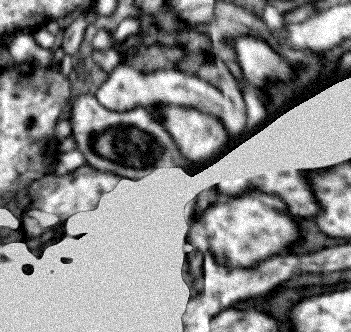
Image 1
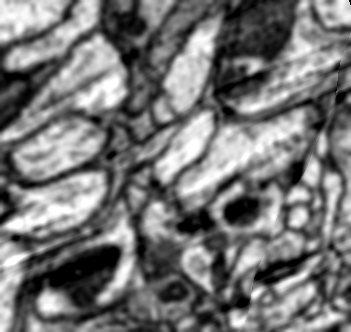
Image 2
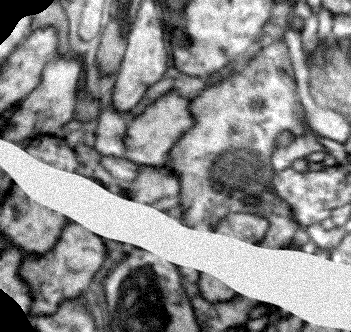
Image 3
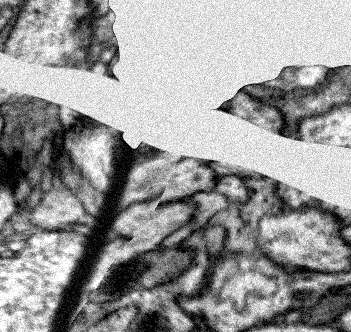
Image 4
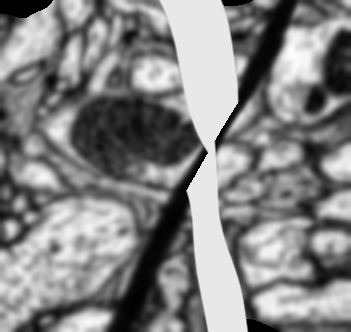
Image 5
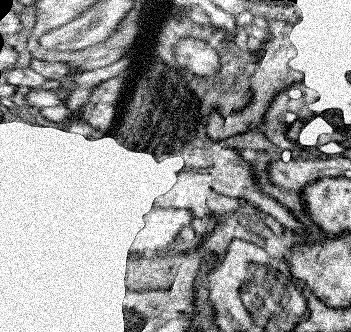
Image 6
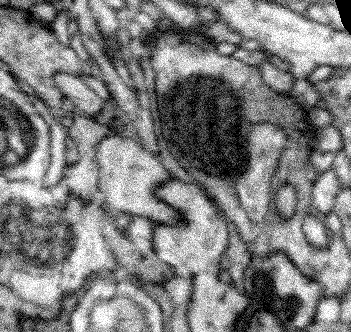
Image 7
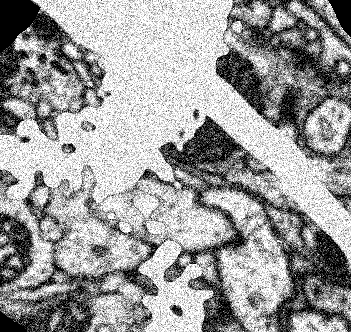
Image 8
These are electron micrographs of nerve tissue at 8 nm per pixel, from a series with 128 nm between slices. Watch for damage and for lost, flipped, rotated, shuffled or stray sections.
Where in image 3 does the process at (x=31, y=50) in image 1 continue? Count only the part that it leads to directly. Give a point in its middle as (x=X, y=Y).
(x=314, y=192)

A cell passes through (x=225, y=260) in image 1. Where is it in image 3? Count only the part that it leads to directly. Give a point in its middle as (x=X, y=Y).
(x=30, y=221)

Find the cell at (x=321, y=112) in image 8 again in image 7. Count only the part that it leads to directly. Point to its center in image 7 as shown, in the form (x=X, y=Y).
(x=285, y=203)

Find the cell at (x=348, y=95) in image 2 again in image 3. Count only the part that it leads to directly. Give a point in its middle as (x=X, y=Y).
(x=343, y=25)

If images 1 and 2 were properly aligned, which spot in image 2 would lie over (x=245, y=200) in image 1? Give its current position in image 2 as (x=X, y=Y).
(x=88, y=164)

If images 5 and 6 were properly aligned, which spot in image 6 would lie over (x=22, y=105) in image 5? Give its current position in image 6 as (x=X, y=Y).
(x=90, y=71)

